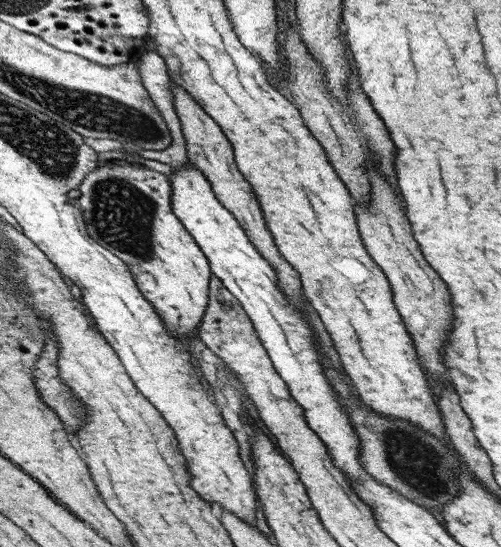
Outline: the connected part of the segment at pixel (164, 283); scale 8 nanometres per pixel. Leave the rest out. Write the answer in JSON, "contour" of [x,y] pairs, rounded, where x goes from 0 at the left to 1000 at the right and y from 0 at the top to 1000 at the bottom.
{"contour":[[[204,294],[168,320],[154,344],[160,358],[146,371],[160,384],[172,426],[196,448],[238,470],[255,486],[279,537],[309,561],[331,607],[355,618],[371,638],[377,638],[377,616],[395,609],[415,550],[421,495],[411,468],[339,382],[337,327],[335,322],[311,313]]]}

